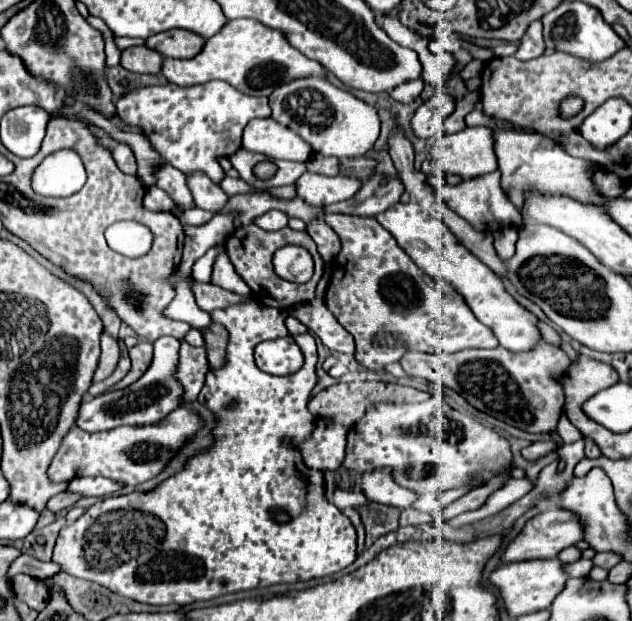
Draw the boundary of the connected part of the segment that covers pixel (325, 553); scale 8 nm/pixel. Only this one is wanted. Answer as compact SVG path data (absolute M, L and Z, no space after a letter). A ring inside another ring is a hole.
M255 299L211 313L213 323L225 325L229 331L227 363L223 369L207 373L205 387L201 389L197 401L213 409L219 417L219 425L215 429L217 445L211 451L193 457L181 473L167 479L157 489L149 493L135 491L129 495L103 499L89 507L87 513L75 523L63 527L57 537L53 561L59 563L65 573L99 583L109 591L139 603L189 605L243 589L319 579L333 575L355 561L355 527L335 505L325 499L325 491L321 491L323 473L309 469L297 449L297 445L313 431L313 415L307 409L307 401L317 383L315 339L309 333L295 337L305 355L305 363L289 377L267 375L253 361L253 349L259 341L289 335L283 323L285 315L287 311L265 307ZM231 401L237 401L237 405L225 409ZM283 437L293 437L295 447L283 447ZM277 507L291 515L289 523L271 521L271 511Z

